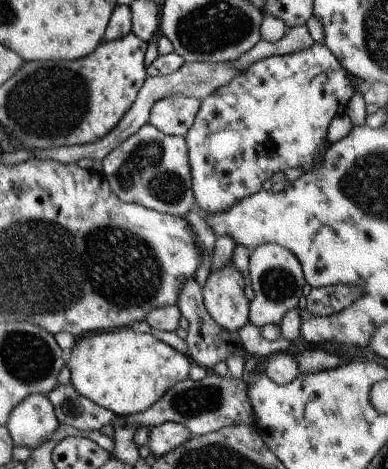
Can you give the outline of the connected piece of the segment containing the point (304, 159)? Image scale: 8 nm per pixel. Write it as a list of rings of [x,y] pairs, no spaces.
[[[314,43],[306,50],[272,55],[248,65],[228,84],[200,101],[184,136],[195,208],[202,215],[221,213],[244,197],[257,193],[262,182],[276,172],[291,168],[301,168],[303,172],[310,170],[328,146],[325,137],[328,123],[342,111],[346,97],[364,88],[362,81],[350,76],[324,44]]]

